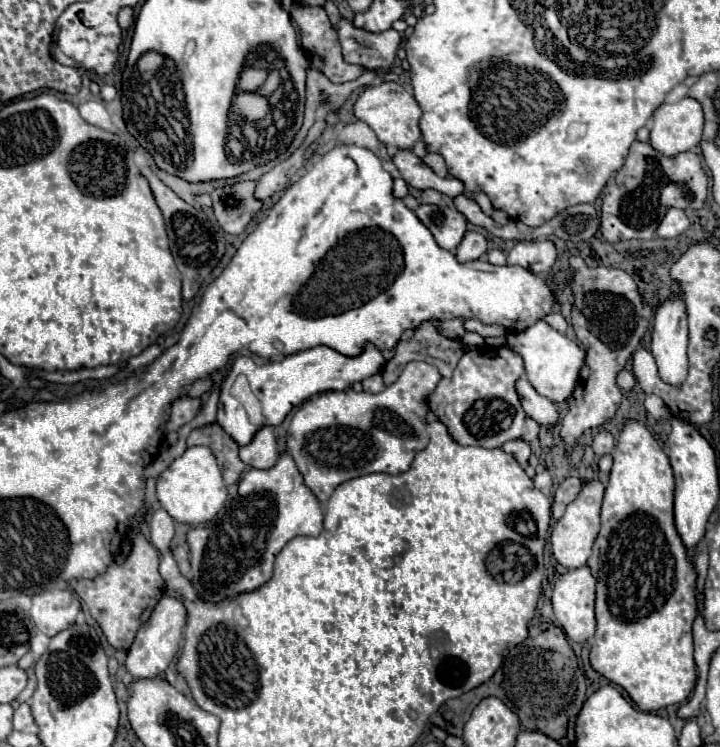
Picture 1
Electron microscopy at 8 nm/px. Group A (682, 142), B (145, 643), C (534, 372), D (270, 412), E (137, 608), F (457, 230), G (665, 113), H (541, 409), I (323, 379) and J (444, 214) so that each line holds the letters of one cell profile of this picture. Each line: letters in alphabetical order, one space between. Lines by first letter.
A G
B
C
D I
E
F J
H

